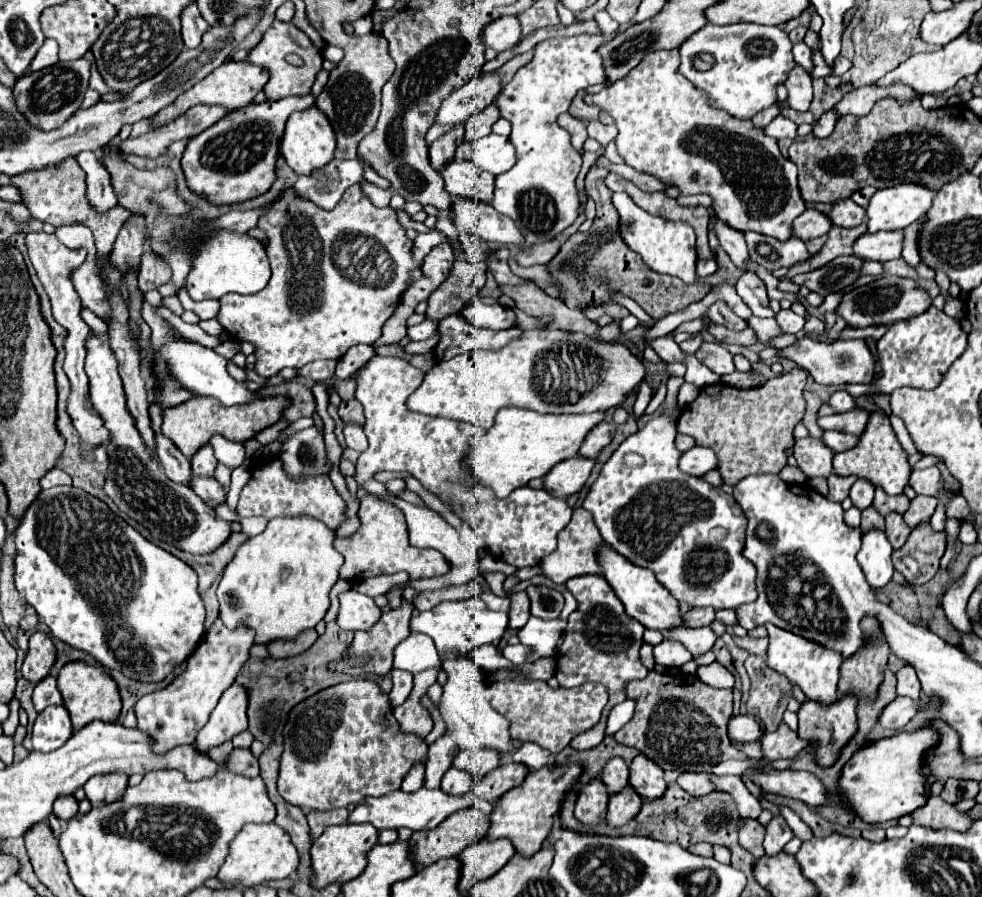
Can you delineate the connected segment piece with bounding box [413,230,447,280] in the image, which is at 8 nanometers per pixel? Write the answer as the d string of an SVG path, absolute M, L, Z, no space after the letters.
M429 230L425 234L419 234L415 238L415 246L413 246L413 260L419 262L419 268L413 270L413 280L417 280L421 276L421 264L423 264L423 258L431 252L433 246L437 246L439 242L445 242L445 234L441 234L439 230Z

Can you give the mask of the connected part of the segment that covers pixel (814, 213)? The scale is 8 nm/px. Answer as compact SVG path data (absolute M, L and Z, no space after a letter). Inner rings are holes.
M805 210L797 220L793 220L793 236L799 240L813 240L831 230L829 218L819 210Z

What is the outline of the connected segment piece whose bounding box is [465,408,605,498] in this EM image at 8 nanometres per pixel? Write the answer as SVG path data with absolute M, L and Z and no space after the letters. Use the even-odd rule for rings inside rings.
M503 408L497 412L495 426L483 438L473 442L465 466L475 480L489 486L497 498L507 498L513 490L527 486L529 480L543 478L553 464L573 458L579 452L585 434L603 422L603 418L605 412L549 416L525 408Z

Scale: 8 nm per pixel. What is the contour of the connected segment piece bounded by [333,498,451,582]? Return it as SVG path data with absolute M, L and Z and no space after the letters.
M363 498L359 508L359 520L361 526L355 534L341 538L335 538L335 548L343 554L345 564L341 566L341 578L351 582L355 578L365 576L381 576L381 574L395 574L395 572L407 572L409 580L421 580L431 576L443 576L449 572L451 564L445 560L443 554L437 550L421 550L409 544L407 534L407 522L399 508L393 504L381 502L377 498Z

